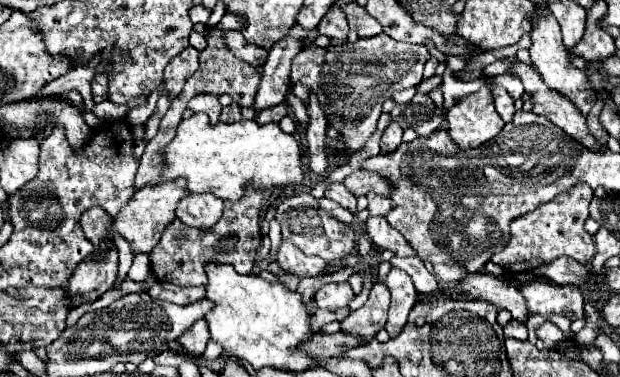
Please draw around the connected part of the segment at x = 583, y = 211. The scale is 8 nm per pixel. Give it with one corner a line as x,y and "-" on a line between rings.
575,184
571,190
557,194
551,202
537,206
511,224
511,240
503,252
493,254
491,262
501,266
505,272
531,272
541,264
549,264
559,256
569,256
581,264
587,264
595,256
593,238
585,232
583,224
589,218
589,202
593,190
585,184

